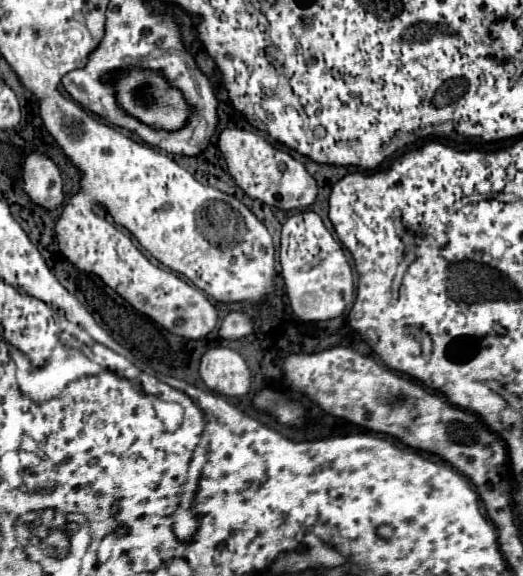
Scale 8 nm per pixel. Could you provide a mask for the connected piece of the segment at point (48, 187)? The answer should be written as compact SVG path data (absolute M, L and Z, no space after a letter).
M31 151L23 163L23 191L45 209L63 205L63 179L53 159L41 151Z

